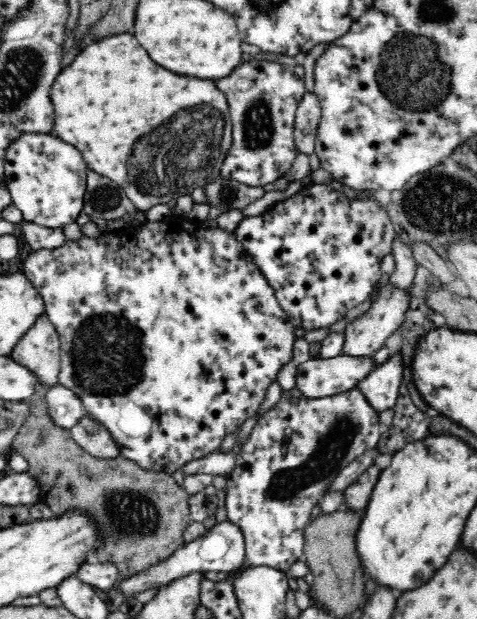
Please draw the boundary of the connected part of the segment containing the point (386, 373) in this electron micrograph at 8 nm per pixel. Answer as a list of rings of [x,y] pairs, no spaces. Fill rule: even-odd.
[[[396,356],[388,358],[383,364],[375,368],[356,383],[358,392],[378,413],[392,410],[396,405],[400,385],[402,383],[402,360]]]

